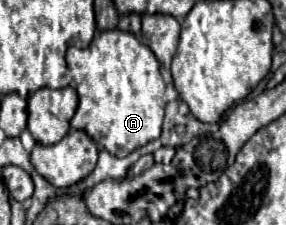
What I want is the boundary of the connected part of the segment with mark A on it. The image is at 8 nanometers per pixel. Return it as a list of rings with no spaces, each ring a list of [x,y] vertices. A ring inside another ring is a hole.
[[[122,29],[100,31],[86,49],[68,47],[66,63],[74,77],[74,87],[78,91],[78,109],[72,117],[70,125],[76,129],[84,129],[96,143],[100,143],[108,153],[116,157],[124,157],[132,153],[136,147],[158,139],[164,121],[164,91],[166,83],[160,75],[160,61],[152,53],[150,47],[140,43],[134,33]]]

